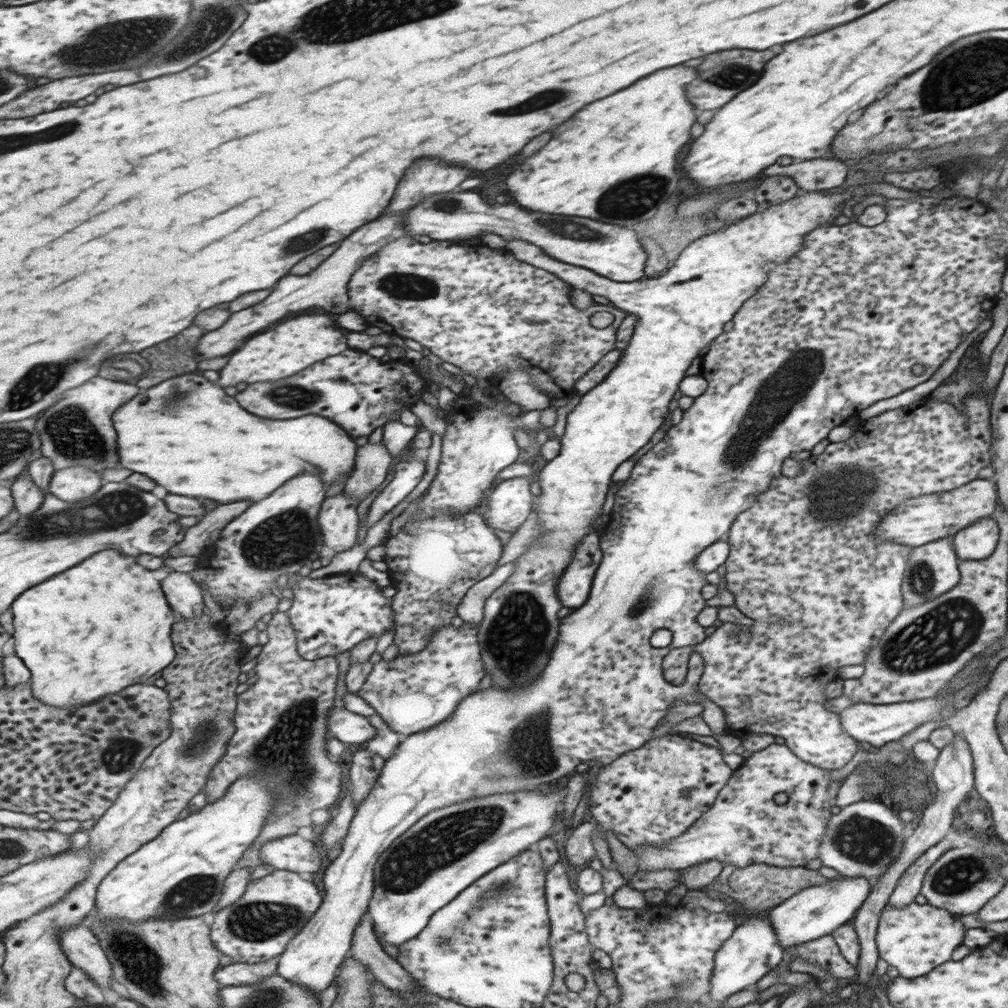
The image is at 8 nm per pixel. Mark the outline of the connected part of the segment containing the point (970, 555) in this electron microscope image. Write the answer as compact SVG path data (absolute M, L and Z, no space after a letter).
M993 518L979 519L950 538L954 553L962 560L989 558L997 548L997 525Z

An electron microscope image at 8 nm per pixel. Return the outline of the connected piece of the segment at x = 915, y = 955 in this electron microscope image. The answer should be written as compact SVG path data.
M886 903L881 909L876 928L878 958L893 966L901 978L911 980L927 975L939 964L949 961L952 952L962 944L966 930L959 921L960 916L929 903L909 903L901 907Z

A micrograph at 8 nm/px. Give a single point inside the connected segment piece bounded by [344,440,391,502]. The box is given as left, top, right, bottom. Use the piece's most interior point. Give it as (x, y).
(373, 458)

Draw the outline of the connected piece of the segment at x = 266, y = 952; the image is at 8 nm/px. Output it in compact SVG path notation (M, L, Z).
M275 869L264 877L254 879L247 885L245 894L231 906L226 906L213 914L212 940L225 956L232 958L233 964L261 964L261 962L280 958L289 943L311 920L324 901L323 892L313 884L307 875Z

